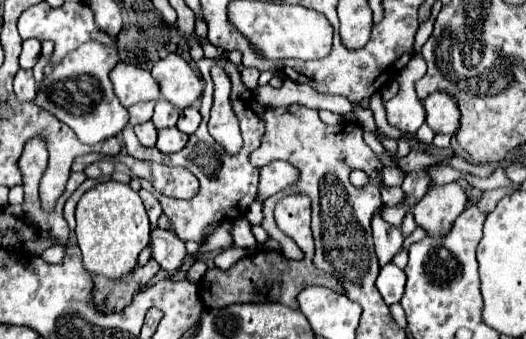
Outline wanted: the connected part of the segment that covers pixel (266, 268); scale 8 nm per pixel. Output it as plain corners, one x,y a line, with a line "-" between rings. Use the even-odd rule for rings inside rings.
259,249
241,261
237,261
227,271
217,267
209,269
199,283
199,295
205,307
227,307
233,303
283,303
291,309
297,309
297,295
305,289
305,285
321,285
333,291
345,293
343,285
331,277
331,273
323,273
311,265
311,259
305,257
301,261
291,261
283,257
279,251
-
307,281
307,283
305,283

